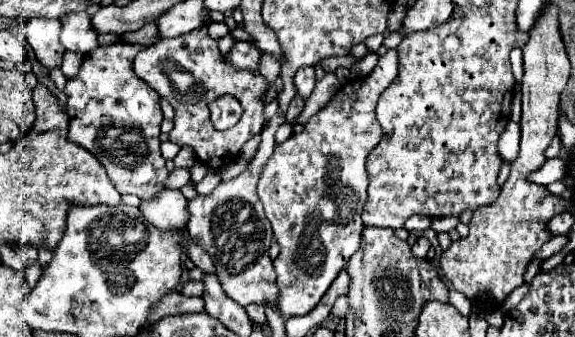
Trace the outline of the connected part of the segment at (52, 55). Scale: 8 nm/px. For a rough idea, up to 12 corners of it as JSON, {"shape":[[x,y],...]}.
{"shape":[[29,19],[25,37],[47,69],[59,67],[63,23]]}

